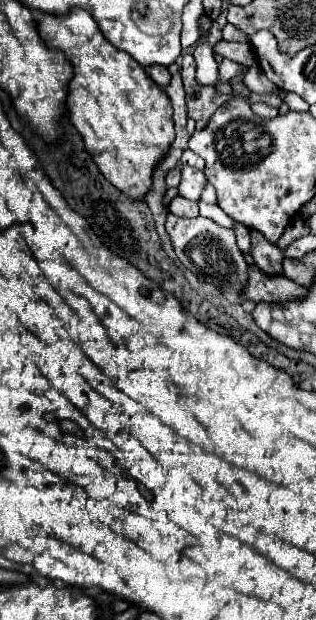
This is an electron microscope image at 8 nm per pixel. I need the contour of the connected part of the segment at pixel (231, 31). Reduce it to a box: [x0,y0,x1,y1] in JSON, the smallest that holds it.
[223,23,251,43]

